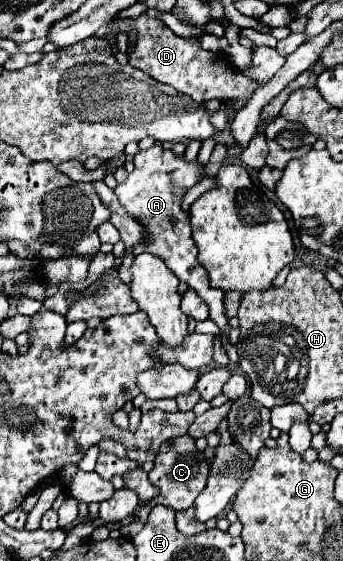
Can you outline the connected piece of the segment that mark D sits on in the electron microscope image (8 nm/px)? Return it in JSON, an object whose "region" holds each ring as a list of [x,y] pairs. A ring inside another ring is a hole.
{"region":[[[139,17],[133,23],[121,23],[119,27],[113,29],[113,35],[125,33],[129,29],[129,25],[137,29],[135,45],[129,45],[129,63],[133,67],[139,67],[141,71],[145,71],[153,79],[175,87],[179,93],[191,95],[195,101],[221,99],[221,101],[247,103],[247,99],[251,99],[251,95],[259,87],[259,83],[245,77],[243,73],[235,71],[225,53],[203,51],[195,37],[193,39],[177,37],[167,25],[163,25],[157,19]]]}

